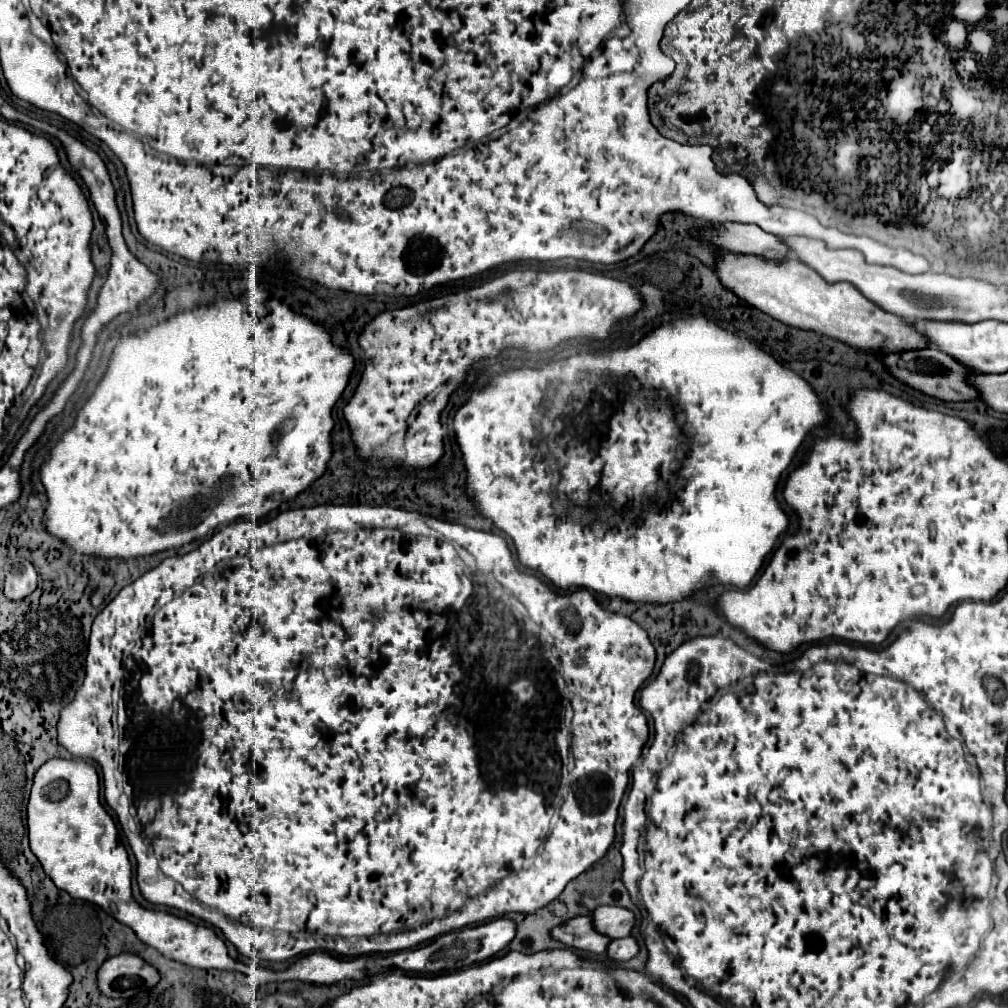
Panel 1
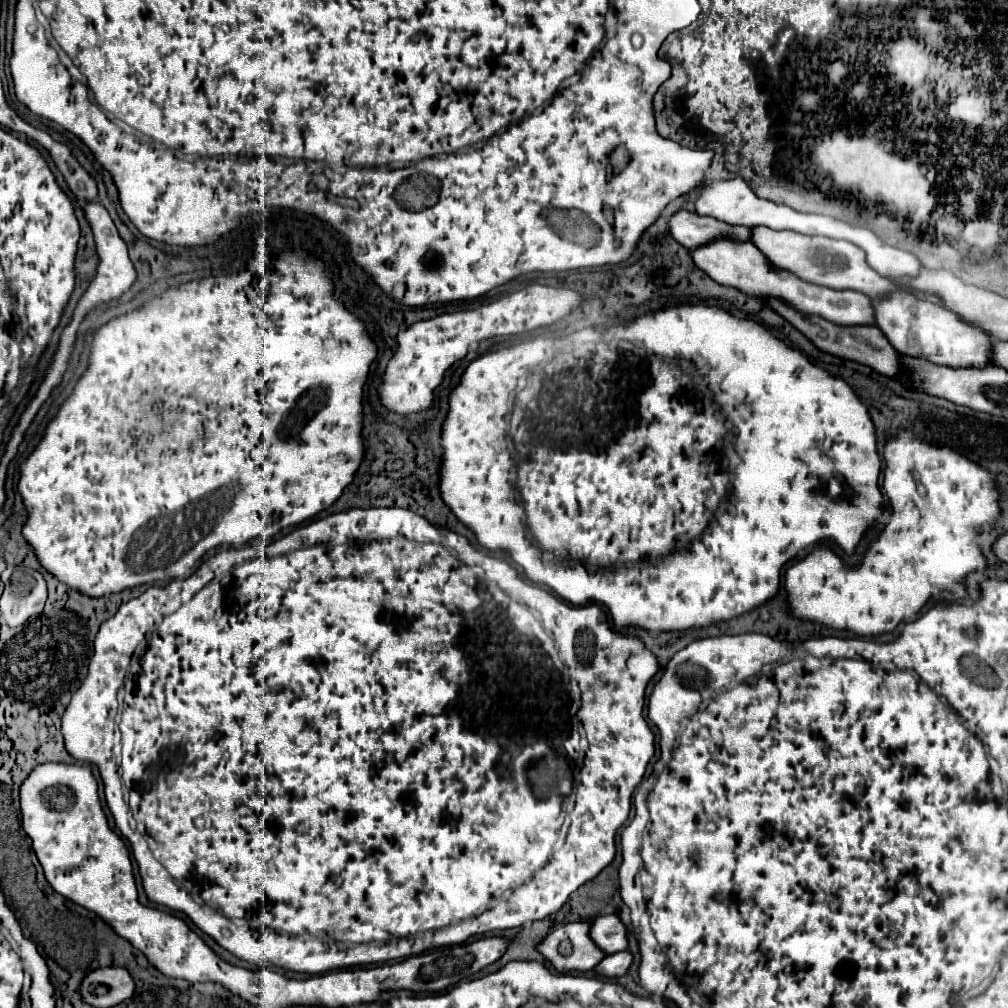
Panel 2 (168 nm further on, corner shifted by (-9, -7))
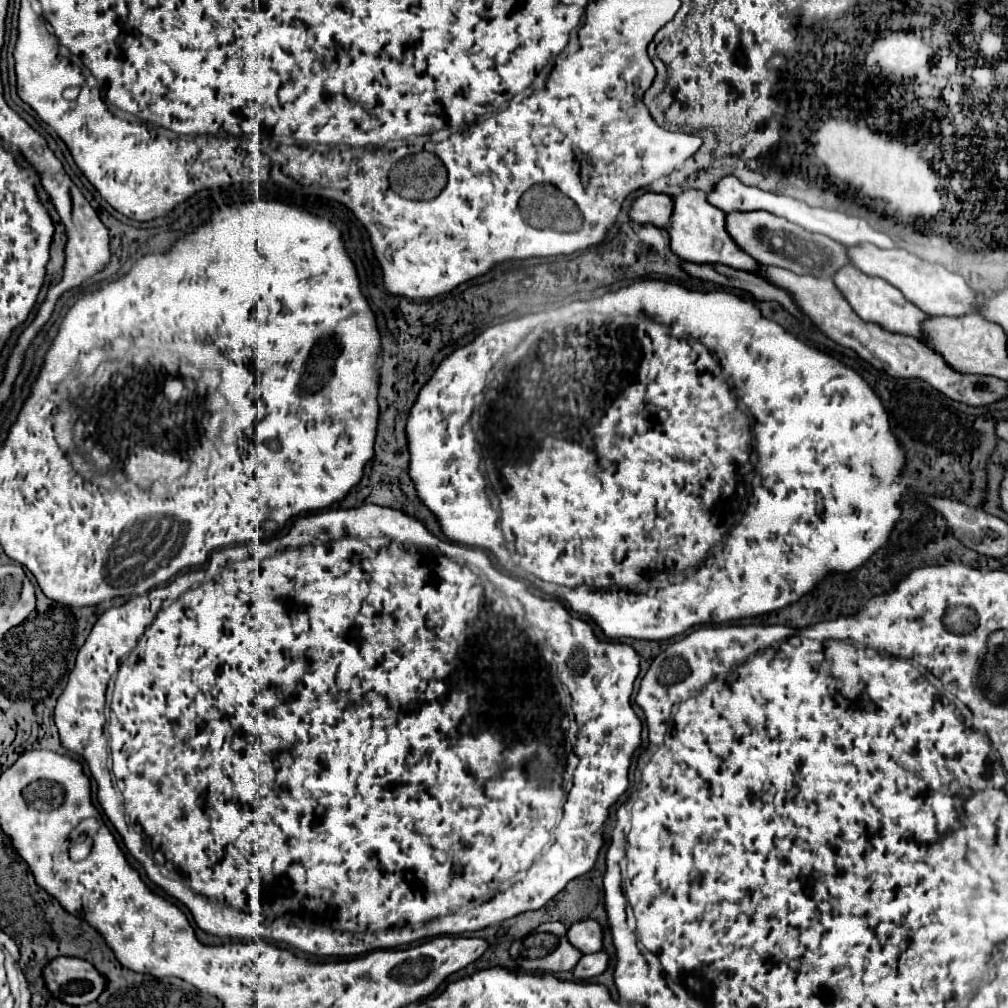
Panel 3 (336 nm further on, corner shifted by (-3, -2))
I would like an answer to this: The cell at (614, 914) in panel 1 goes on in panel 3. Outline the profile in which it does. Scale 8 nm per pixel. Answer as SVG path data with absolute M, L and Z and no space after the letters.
M582 920L568 928L568 942L582 954L602 950L602 926L596 920Z

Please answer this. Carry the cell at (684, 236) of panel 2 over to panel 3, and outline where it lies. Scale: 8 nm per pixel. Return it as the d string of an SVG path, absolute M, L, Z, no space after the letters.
M646 192L632 200L628 214L638 224L652 224L656 228L664 228L672 214L672 198L666 194Z

